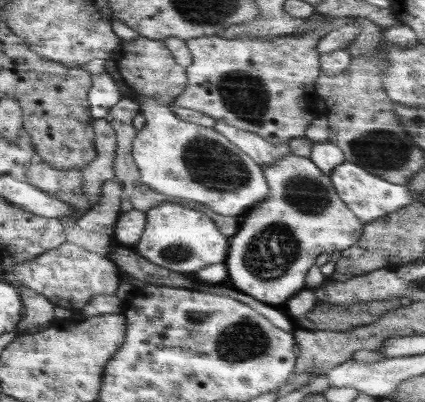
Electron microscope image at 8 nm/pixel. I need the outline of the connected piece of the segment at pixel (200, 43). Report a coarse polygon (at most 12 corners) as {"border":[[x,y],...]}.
{"border":[[327,28],[196,37],[174,106],[271,145],[319,111]]}

